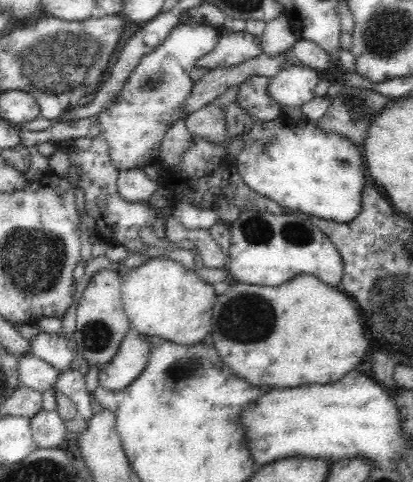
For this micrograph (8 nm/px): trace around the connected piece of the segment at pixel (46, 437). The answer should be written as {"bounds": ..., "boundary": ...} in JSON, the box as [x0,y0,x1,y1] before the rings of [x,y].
{"bounds":[29,409,67,449],"boundary":[[[41,409],[29,421],[32,438],[39,448],[54,447],[55,449],[59,449],[63,447],[67,429],[63,424],[63,419],[56,411]]]}

